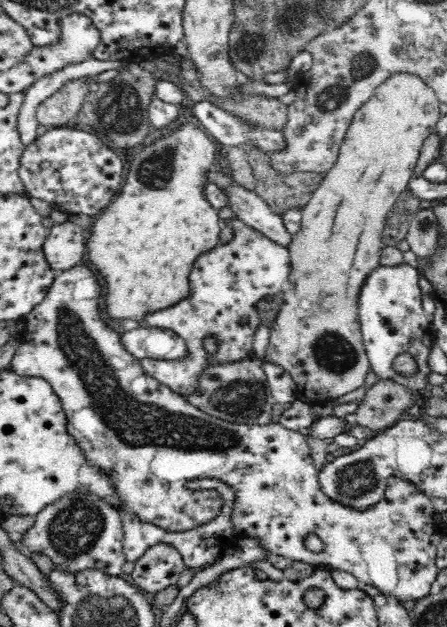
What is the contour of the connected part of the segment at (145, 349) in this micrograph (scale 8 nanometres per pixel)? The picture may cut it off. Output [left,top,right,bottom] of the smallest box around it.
[120,327,188,360]

